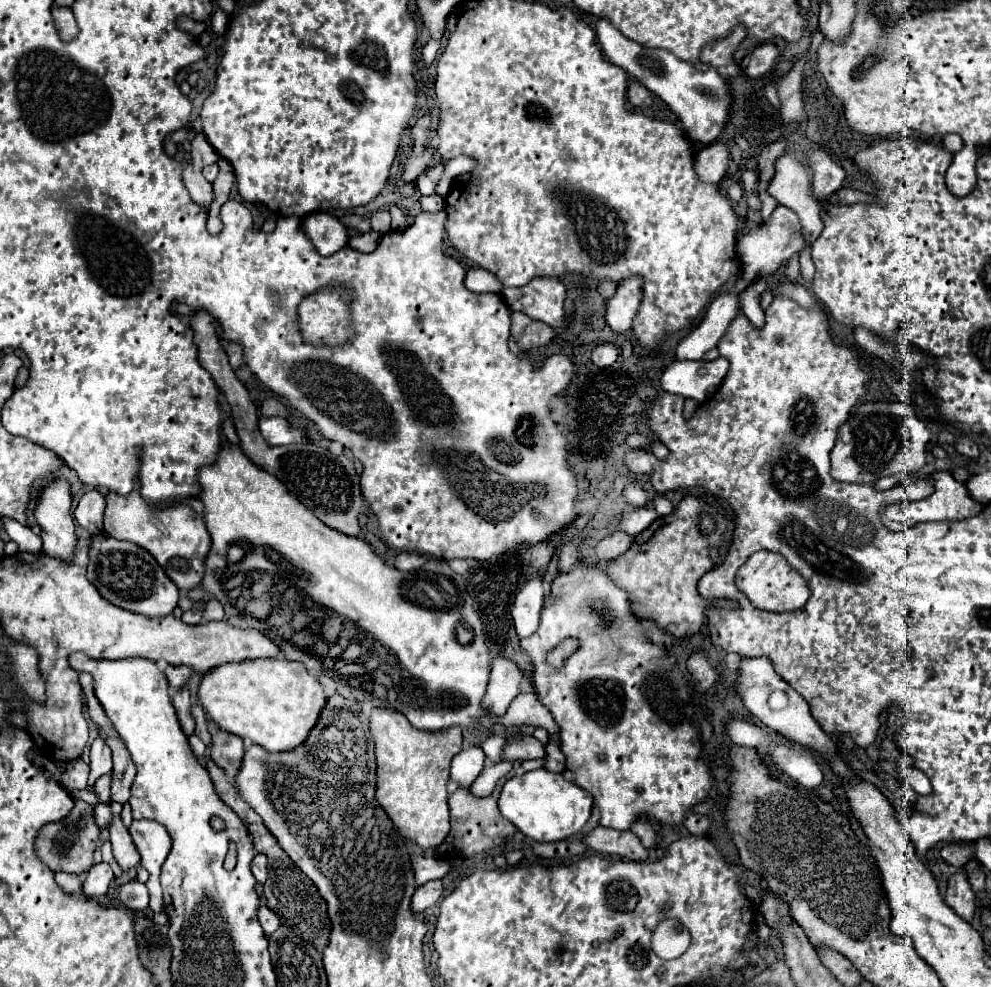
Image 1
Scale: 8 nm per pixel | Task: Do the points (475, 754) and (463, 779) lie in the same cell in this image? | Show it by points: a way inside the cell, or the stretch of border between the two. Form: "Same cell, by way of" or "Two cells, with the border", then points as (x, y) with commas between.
Same cell, by way of (467, 765)

